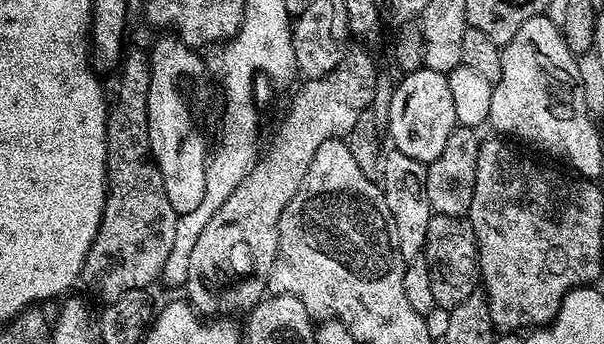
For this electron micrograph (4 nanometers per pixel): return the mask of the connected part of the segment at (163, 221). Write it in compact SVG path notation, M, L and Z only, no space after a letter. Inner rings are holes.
M146 48L130 49L122 54L121 68L118 70L119 90L115 93L115 101L113 97L107 110L107 198L97 235L89 247L81 274L81 285L84 285L99 303L116 301L129 291L147 289L155 280L158 282L163 276L165 259L169 259L169 251L173 251L173 239L177 235L179 214L173 211L169 195L165 195L159 161L149 139L151 59Z

